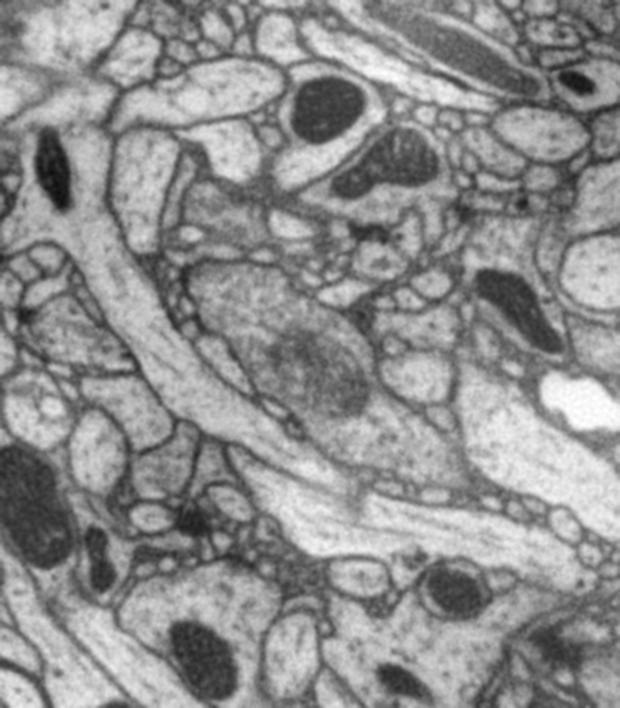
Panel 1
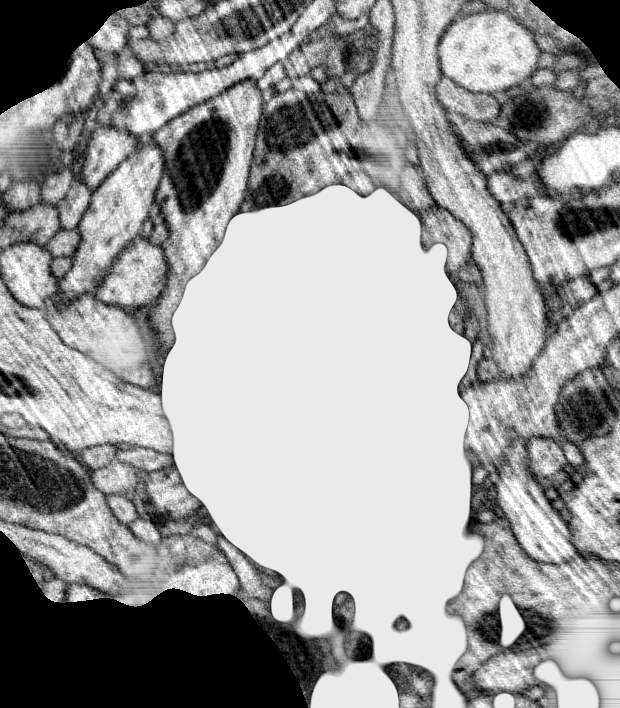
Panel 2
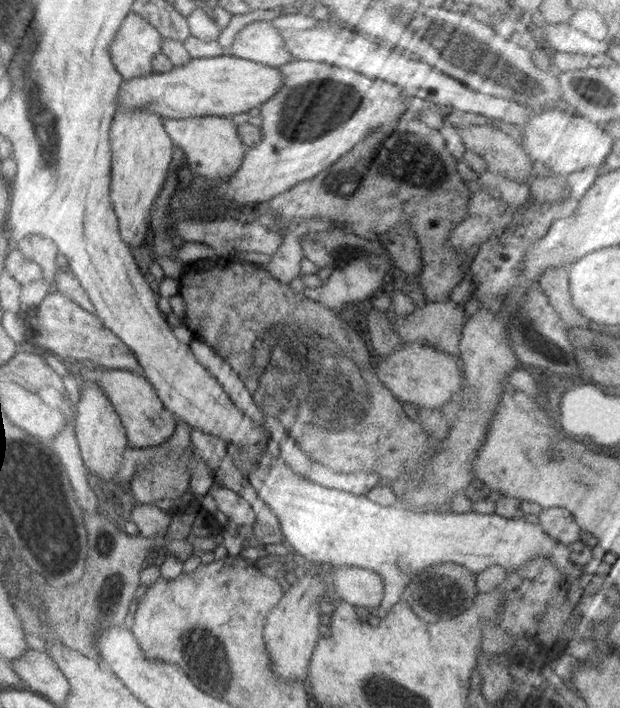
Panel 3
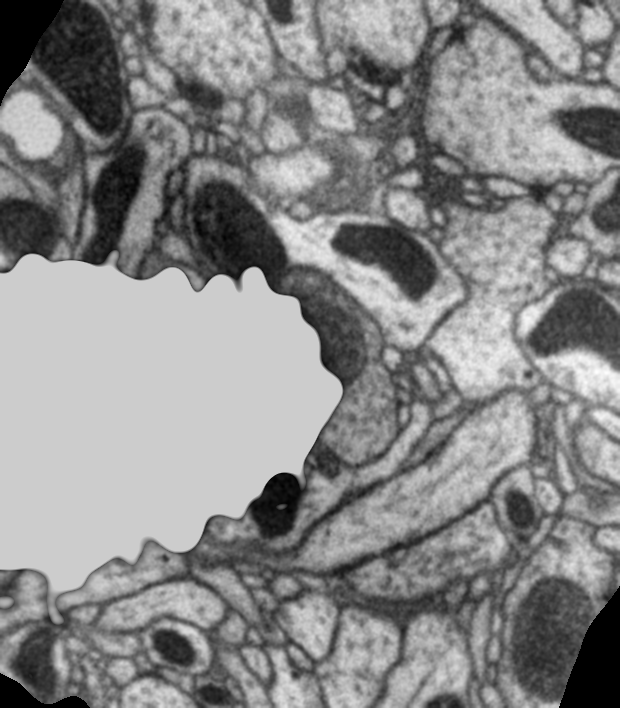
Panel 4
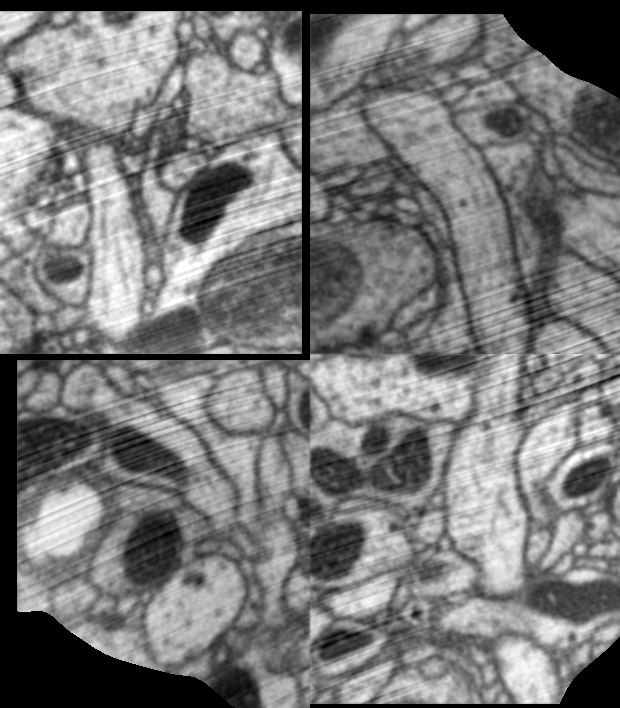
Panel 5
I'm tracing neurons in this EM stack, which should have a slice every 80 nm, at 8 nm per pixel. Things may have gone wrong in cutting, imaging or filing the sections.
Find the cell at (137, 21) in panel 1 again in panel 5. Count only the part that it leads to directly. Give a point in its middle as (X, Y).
(617, 391)

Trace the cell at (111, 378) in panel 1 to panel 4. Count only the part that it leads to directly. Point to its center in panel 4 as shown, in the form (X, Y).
(502, 250)

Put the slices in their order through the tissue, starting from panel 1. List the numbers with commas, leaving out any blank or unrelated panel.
1, 3, 2, 5, 4

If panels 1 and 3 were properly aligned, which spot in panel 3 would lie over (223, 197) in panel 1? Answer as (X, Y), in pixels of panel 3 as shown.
(209, 196)

